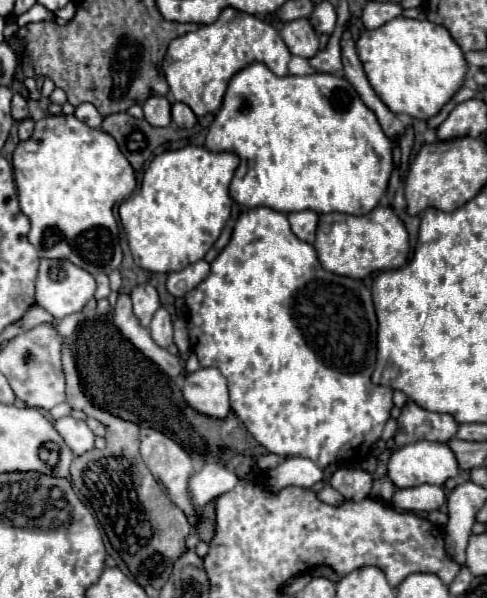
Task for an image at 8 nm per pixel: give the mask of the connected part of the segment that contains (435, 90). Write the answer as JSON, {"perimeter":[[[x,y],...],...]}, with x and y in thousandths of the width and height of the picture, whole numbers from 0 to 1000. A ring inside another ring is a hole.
{"perimeter":[[[817,27],[772,50],[747,50],[731,70],[731,84],[780,167],[809,191],[834,191],[858,201],[895,194],[953,144],[961,120],[957,94],[924,60],[920,47],[883,33],[842,33]]]}

